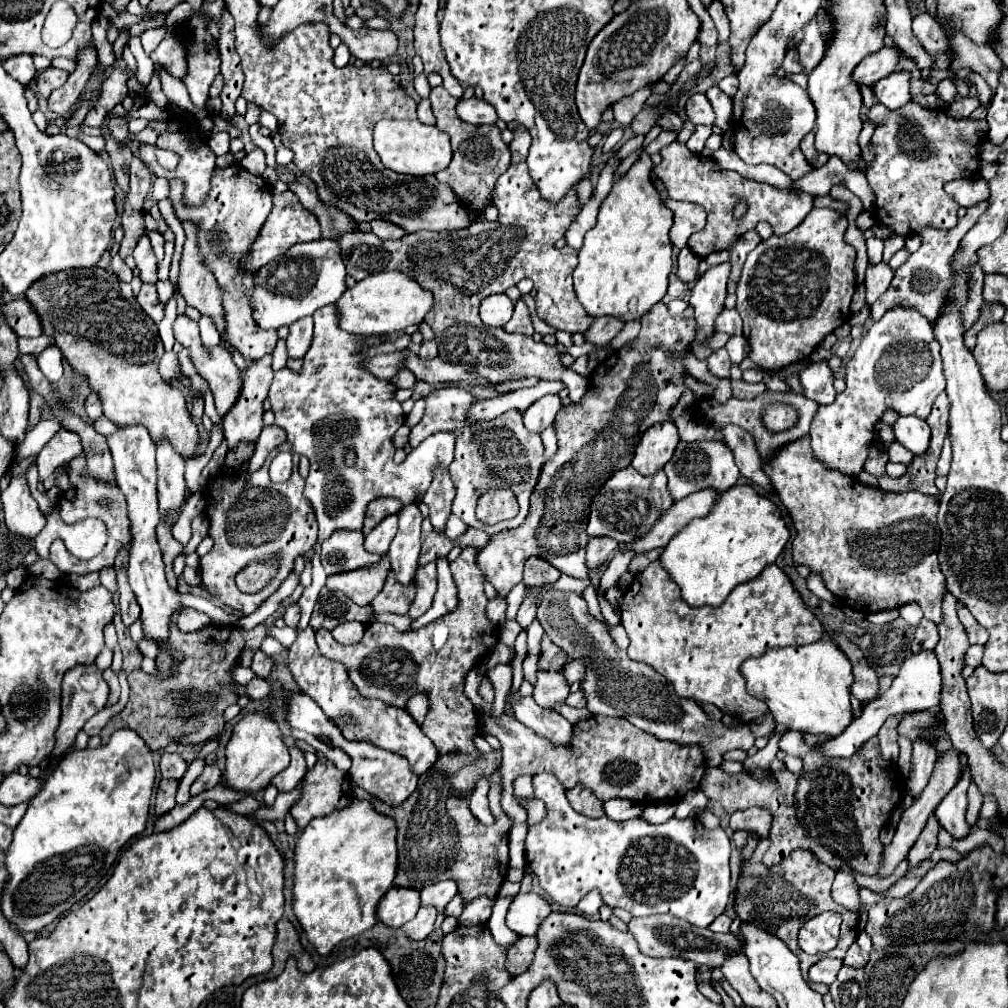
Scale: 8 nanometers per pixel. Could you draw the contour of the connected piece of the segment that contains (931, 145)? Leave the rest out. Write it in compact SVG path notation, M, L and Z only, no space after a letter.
M913 101L901 109L887 109L883 103L875 103L867 111L867 119L875 123L871 137L873 161L867 169L867 181L877 197L875 221L903 237L919 233L923 227L955 227L959 205L943 191L943 185L951 179L979 173L979 155L989 133L987 121L953 119L941 109L925 109Z

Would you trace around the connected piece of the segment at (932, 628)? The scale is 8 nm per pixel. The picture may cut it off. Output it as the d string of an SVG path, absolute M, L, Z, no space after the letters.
M921 619L921 623L917 625L917 631L915 631L915 639L913 639L913 653L919 653L919 651L925 651L925 649L935 649L937 645L937 625L933 621L927 621L927 619Z

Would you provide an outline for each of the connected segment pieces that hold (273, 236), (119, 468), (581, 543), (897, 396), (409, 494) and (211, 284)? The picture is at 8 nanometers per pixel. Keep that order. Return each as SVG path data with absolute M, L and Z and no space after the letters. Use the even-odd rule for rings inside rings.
M285 191L279 195L273 195L273 209L271 215L267 219L267 223L263 225L263 231L259 235L259 239L255 241L255 247L251 249L251 259L247 259L247 267L263 267L265 263L277 259L279 255L283 255L289 247L293 247L295 243L303 243L303 241L315 241L321 239L321 229L319 229L319 221L315 219L315 215L311 215L311 211L303 209L299 199L295 199L293 191Z
M129 427L129 429L117 429L115 435L107 437L109 451L115 461L115 481L117 487L123 491L127 509L129 509L129 521L131 521L131 547L129 547L129 585L141 605L141 621L143 621L143 633L145 637L153 641L163 641L169 635L167 623L169 615L177 609L177 605L192 607L211 617L211 623L215 625L237 625L237 621L243 619L243 615L227 613L223 611L215 601L209 597L192 593L182 594L173 591L165 579L163 573L163 559L161 549L157 545L155 529L159 525L159 509L157 509L157 465L155 465L155 443L149 437L149 431L145 427Z
M655 305L651 307L643 317L641 317L641 333L637 335L635 341L625 345L621 351L609 355L599 367L591 373L591 383L589 391L583 397L579 405L565 405L561 407L557 415L557 453L553 455L551 461L547 461L541 469L541 477L533 489L531 495L531 509L525 519L525 523L517 529L507 529L497 535L491 535L485 547L479 549L477 553L477 565L483 571L485 579L495 587L497 597L489 601L487 613L489 619L497 627L503 625L505 621L505 609L507 609L507 593L521 581L521 571L523 563L531 555L539 555L543 561L551 563L555 569L561 573L575 577L575 579L589 579L589 567L585 563L585 547L589 541L587 535L587 519L589 519L589 507L593 495L599 491L599 487L619 469L625 469L635 453L635 447L641 439L641 435L653 425L667 421L667 411L671 409L671 403L679 399L683 393L683 375L685 367L681 363L675 363L669 351L683 351L689 347L689 343L697 335L697 323L693 317L693 307L687 307L681 315L673 317L669 315L665 305Z
M893 307L863 335L859 349L847 363L845 391L837 395L831 405L819 405L817 415L811 421L811 447L821 463L845 471L845 475L859 475L867 459L867 445L873 441L873 425L881 419L885 409L895 409L903 415L917 415L927 419L937 395L945 389L943 365L939 355L939 343L933 337L931 323L915 307Z
M331 303L313 315L315 319L315 335L311 341L309 351L303 357L303 367L299 373L291 371L289 367L279 369L273 377L269 389L269 403L275 415L275 425L287 433L287 441L291 445L291 453L305 455L311 461L309 475L319 479L319 483L307 483L305 495L311 499L315 507L315 515L319 521L319 545L331 537L337 529L361 529L367 503L377 497L393 497L399 499L403 507L411 503L421 503L427 487L433 481L435 469L447 469L453 461L455 453L455 437L451 433L435 433L423 441L417 449L413 449L407 459L397 465L393 461L395 445L393 435L403 425L403 411L401 403L395 399L397 387L391 381L377 379L371 371L365 369L365 355L363 349L369 349L371 343L365 335L347 333L339 327L339 311L337 305ZM343 447L353 447L357 451L357 467L343 467ZM329 475L335 475L335 481L329 481Z
M183 223L186 241L181 257L181 273L179 273L179 291L185 301L199 309L203 315L209 315L217 329L223 333L223 307L219 285L207 267L203 267L203 259L199 259L199 251L195 251L195 227L191 223Z

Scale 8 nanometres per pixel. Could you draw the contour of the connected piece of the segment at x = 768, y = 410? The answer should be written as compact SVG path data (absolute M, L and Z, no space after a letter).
M767 405L763 409L763 423L771 431L781 431L797 421L797 413L789 405Z

